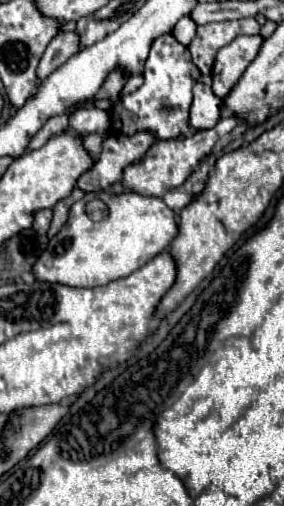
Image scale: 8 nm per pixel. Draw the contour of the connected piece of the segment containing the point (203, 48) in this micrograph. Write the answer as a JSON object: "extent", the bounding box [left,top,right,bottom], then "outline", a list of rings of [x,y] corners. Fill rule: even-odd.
{"extent":[189,18,261,74],"outline":[[[241,18],[241,20],[225,20],[197,26],[197,36],[189,44],[193,64],[203,72],[211,74],[215,54],[219,48],[227,46],[239,34],[259,34],[261,24],[255,18]]]}

